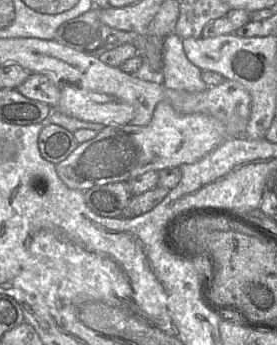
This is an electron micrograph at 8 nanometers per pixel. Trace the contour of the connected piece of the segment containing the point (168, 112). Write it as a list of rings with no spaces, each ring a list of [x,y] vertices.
[[[159,102],[146,126],[107,125],[93,139],[79,144],[55,167],[66,186],[86,191],[98,185],[129,181],[147,171],[195,163],[226,138],[222,123],[215,117],[201,113],[180,114],[170,104]]]

